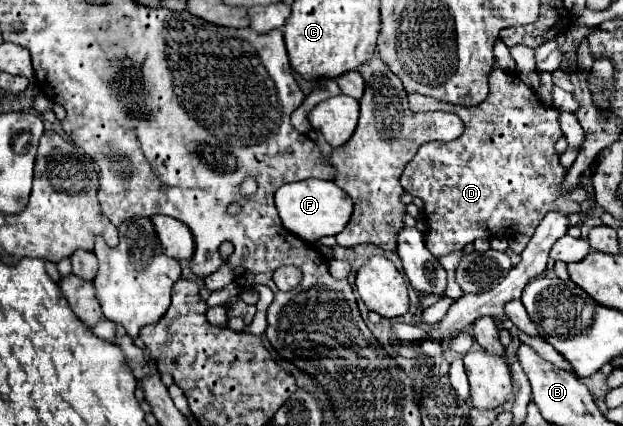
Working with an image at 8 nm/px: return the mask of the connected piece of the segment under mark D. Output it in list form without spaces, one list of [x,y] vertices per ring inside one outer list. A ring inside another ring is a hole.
[[[495,68],[493,72],[491,72],[491,76],[489,76],[489,88],[491,88],[491,92],[489,92],[489,96],[487,96],[487,100],[483,102],[483,104],[479,104],[479,106],[475,106],[475,108],[465,108],[465,106],[455,106],[455,104],[445,104],[445,102],[439,102],[439,100],[433,100],[433,98],[427,98],[427,96],[421,96],[421,94],[409,94],[409,108],[411,108],[411,112],[433,112],[433,110],[441,110],[441,112],[453,112],[453,114],[457,114],[463,122],[465,122],[465,132],[461,134],[461,138],[457,138],[457,140],[453,140],[453,142],[429,142],[429,144],[423,144],[419,150],[417,150],[417,154],[413,156],[413,160],[405,166],[405,170],[403,170],[403,176],[401,176],[401,186],[405,188],[405,192],[409,192],[411,196],[417,196],[417,198],[421,198],[423,202],[425,202],[425,222],[429,222],[427,224],[427,248],[429,248],[429,252],[433,254],[433,256],[443,256],[443,254],[449,254],[449,252],[455,252],[455,250],[463,250],[463,246],[465,244],[469,244],[469,242],[473,242],[473,240],[477,240],[477,238],[499,238],[499,236],[511,236],[511,232],[521,232],[521,234],[527,234],[527,236],[533,236],[533,232],[535,232],[535,228],[539,226],[539,222],[543,220],[543,216],[547,214],[547,212],[563,212],[563,214],[577,214],[577,212],[581,212],[581,206],[579,204],[575,204],[569,196],[567,196],[567,192],[571,192],[571,190],[561,190],[559,186],[561,186],[561,182],[563,182],[563,178],[567,176],[567,168],[563,168],[561,164],[559,164],[559,154],[555,152],[555,142],[563,136],[563,132],[561,132],[561,128],[559,128],[559,120],[557,120],[557,112],[553,112],[553,108],[547,108],[547,106],[543,106],[541,102],[539,102],[539,98],[535,96],[535,92],[531,92],[531,88],[527,88],[519,78],[517,78],[517,74],[513,74],[513,72],[503,72],[503,70],[499,70],[499,68]]]

